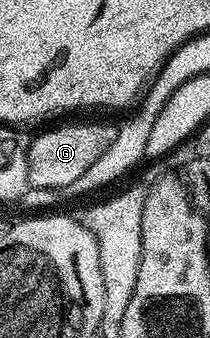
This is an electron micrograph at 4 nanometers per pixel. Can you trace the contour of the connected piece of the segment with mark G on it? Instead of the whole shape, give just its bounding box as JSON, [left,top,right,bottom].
[27,123,120,189]

